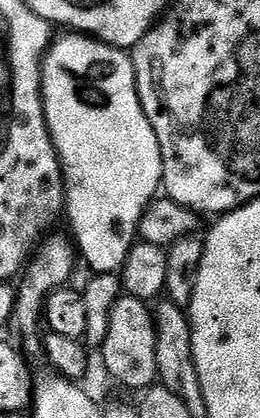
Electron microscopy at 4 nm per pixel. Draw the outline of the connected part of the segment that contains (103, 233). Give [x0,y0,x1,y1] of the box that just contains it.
[40,32,164,274]

